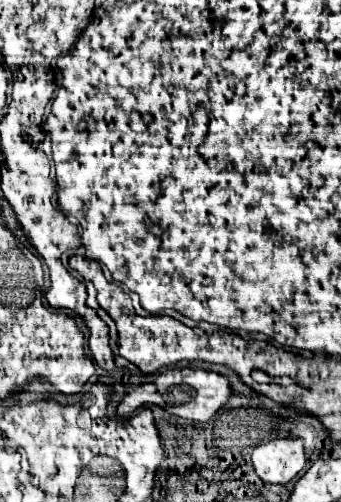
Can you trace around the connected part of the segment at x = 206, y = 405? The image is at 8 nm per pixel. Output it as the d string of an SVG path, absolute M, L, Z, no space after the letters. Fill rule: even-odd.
M196 367L168 369L166 373L156 375L152 383L144 383L138 389L130 391L118 405L118 415L130 415L144 405L160 405L172 415L194 419L194 421L208 421L228 403L230 397L232 397L230 381L216 371L206 371L206 369L196 369Z

